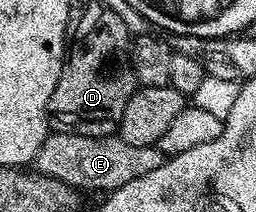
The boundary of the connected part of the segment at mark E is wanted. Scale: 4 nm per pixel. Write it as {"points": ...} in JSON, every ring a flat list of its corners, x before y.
{"points":[[56,130,48,134,47,140,37,149,33,167,38,174,65,181,65,185,74,187,80,192,103,191,110,193,145,173,158,169,164,161,164,154,158,146,125,145,118,137,96,137,94,135,74,135,72,131]]}

